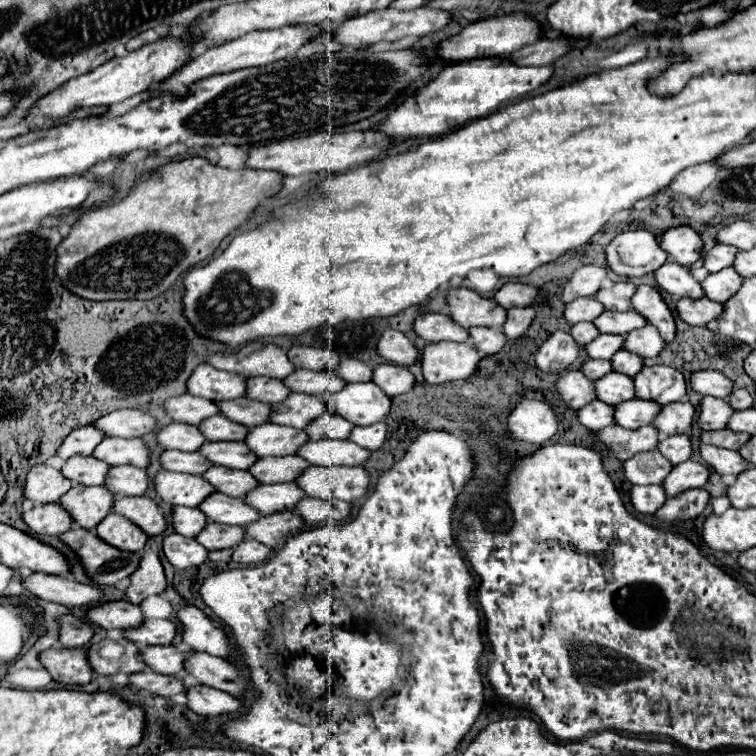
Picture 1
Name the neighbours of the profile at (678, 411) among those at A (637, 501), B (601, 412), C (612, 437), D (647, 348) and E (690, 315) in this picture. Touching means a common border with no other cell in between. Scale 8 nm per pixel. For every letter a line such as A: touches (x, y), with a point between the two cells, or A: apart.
A: apart
B: apart
C: touches (656, 430)
D: apart
E: apart

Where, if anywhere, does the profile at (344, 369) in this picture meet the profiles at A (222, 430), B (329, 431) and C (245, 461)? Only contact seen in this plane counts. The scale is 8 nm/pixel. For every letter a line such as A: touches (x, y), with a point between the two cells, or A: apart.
A: apart
B: apart
C: apart

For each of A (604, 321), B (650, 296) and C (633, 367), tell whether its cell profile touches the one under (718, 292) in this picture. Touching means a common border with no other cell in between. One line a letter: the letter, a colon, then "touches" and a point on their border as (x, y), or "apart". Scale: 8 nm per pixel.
A: apart
B: apart
C: apart

